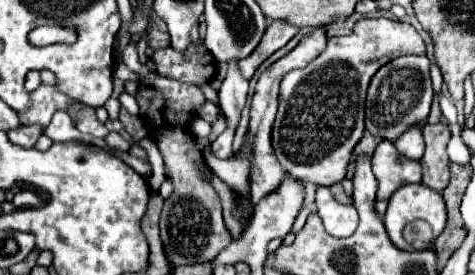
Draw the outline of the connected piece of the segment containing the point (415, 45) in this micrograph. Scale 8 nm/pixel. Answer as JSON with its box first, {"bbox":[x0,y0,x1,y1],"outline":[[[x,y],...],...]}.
{"bbox":[272,19,426,185],"outline":[[[360,19],[346,37],[330,37],[326,49],[306,67],[290,71],[280,85],[280,107],[272,127],[272,147],[286,173],[316,185],[340,183],[348,173],[354,147],[364,133],[364,99],[374,73],[388,61],[402,55],[424,55],[426,43],[410,23],[390,19]]]}

